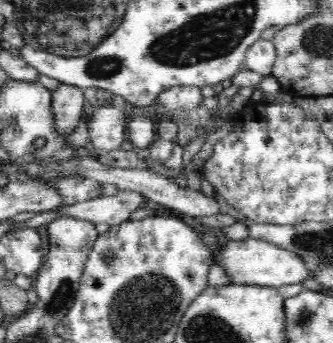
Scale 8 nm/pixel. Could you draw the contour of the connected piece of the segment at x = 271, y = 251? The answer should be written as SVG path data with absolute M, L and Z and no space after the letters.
M247 237L242 240L225 242L214 254L214 263L222 265L228 277L228 283L239 285L263 285L279 288L282 285L303 283L311 277L311 271L305 265L303 257L296 255L283 246L260 238Z

